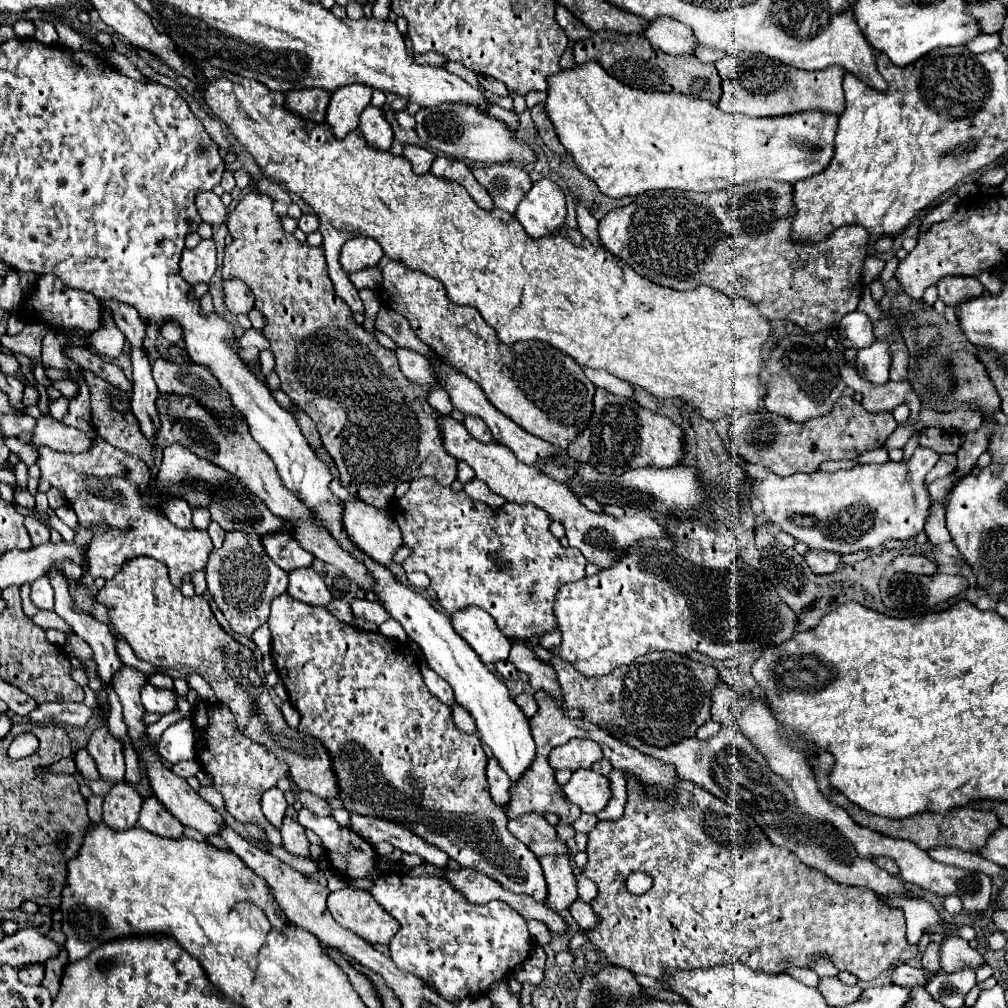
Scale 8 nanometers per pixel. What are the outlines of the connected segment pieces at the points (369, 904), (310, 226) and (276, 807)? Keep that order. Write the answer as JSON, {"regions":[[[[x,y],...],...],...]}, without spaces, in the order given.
{"regions":[[[[346,886],[330,892],[326,906],[340,926],[352,930],[370,944],[388,944],[400,928],[398,920],[370,898],[368,890]]],[[[302,214],[298,218],[298,228],[304,232],[304,234],[310,234],[310,232],[316,232],[318,230],[318,218],[314,214]]],[[[270,788],[264,792],[262,796],[262,812],[266,816],[266,820],[280,828],[282,826],[282,818],[284,818],[284,812],[286,812],[286,800],[284,800],[284,794],[278,790],[278,788]]]]}

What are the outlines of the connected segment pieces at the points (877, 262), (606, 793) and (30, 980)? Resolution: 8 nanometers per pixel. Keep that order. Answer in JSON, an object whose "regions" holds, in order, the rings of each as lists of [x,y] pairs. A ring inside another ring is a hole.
{"regions":[[[[868,256],[866,262],[864,262],[864,270],[862,270],[862,280],[864,280],[864,286],[868,286],[874,278],[878,278],[882,274],[886,266],[886,260],[882,258],[876,258],[876,256]]],[[[592,768],[576,770],[570,782],[564,786],[564,794],[572,804],[578,804],[586,814],[600,812],[612,798],[610,780],[602,774],[594,774]]],[[[32,964],[32,966],[26,966],[18,972],[18,978],[24,982],[24,984],[40,984],[42,978],[44,978],[44,968],[40,964]]]]}

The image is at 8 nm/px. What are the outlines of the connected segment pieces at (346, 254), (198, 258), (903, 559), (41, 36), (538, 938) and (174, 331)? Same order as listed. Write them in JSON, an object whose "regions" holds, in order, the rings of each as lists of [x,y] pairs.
{"regions":[[[[358,236],[346,240],[346,244],[340,250],[340,264],[344,272],[358,272],[364,268],[372,268],[380,262],[384,256],[382,246],[368,236]]],[[[202,240],[196,248],[184,248],[180,256],[180,276],[196,286],[198,282],[210,284],[216,272],[216,244],[214,240]]],[[[904,554],[904,556],[898,556],[894,560],[894,570],[898,572],[912,572],[912,574],[936,574],[938,566],[934,564],[934,560],[922,556],[922,554]]],[[[46,21],[41,22],[42,24],[37,30],[35,26],[34,38],[46,45],[56,44],[59,37],[54,25]]],[[[526,920],[530,936],[534,944],[544,946],[552,940],[550,932],[548,932],[547,926],[544,926],[542,922],[536,922],[536,920]]],[[[166,322],[166,324],[162,324],[162,328],[160,328],[160,336],[164,338],[164,340],[168,340],[168,342],[178,342],[180,338],[182,338],[182,330],[178,328],[178,324],[174,324],[174,322]]]]}

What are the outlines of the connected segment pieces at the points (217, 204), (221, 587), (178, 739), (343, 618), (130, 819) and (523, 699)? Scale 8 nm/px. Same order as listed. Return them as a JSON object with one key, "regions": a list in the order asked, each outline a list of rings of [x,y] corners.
{"regions":[[[[198,192],[196,196],[196,208],[198,214],[204,222],[220,226],[226,220],[226,210],[224,204],[220,202],[220,198],[214,192]]],[[[244,532],[226,534],[222,548],[212,550],[204,572],[208,592],[214,596],[214,602],[218,604],[234,632],[242,636],[250,636],[258,626],[268,622],[272,600],[284,594],[288,588],[288,574],[268,558],[262,548],[260,536]]],[[[180,720],[164,730],[162,740],[160,740],[160,756],[170,764],[194,758],[194,724],[192,724],[192,720]]],[[[332,600],[326,608],[328,608],[328,612],[334,614],[340,622],[344,622],[344,624],[352,624],[354,614],[352,614],[348,602],[344,602],[344,600]]],[[[126,782],[114,784],[112,790],[104,798],[102,818],[104,824],[112,830],[128,830],[138,822],[138,814],[142,808],[142,796]]],[[[520,694],[520,696],[516,698],[516,704],[522,708],[522,712],[524,712],[528,718],[538,712],[538,704],[536,704],[536,700],[534,700],[532,694]]]]}

